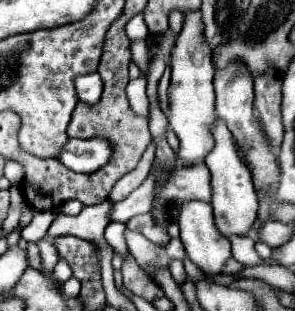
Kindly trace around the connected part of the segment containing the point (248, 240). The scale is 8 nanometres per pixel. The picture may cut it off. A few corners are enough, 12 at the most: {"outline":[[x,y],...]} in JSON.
{"outline":[[232,236],[232,258],[244,266],[278,264],[254,250],[252,236]]}

